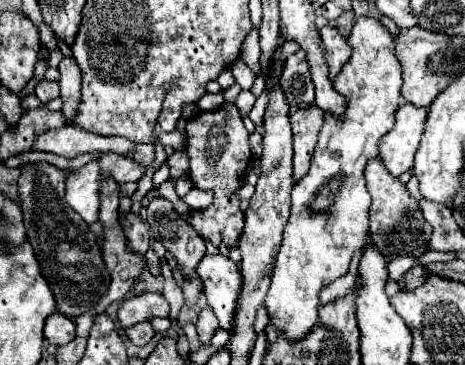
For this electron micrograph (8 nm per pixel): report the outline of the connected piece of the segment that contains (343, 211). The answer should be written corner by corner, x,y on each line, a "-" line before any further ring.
360,16
352,28
348,44
352,46
352,56
334,78
334,88
336,92
346,96
348,108
346,108
342,122
336,122
336,118
326,114
324,126
320,130
318,144
312,156
310,170
292,188
290,218
284,228
282,246
276,256
276,264
272,268
272,284
264,300
266,314
268,314
268,324
264,330
266,348
270,348
280,338
290,340
290,342
302,340
316,326
322,288
326,288
330,282
334,282
336,278
348,272
354,252
366,244
366,234
370,230
368,208
370,208
371,197
366,190
364,166
370,158
378,154
378,142
394,126
394,112
398,110
402,102
400,100
402,78
400,78
400,62
394,54
394,36
380,24
380,20
370,18
370,16

